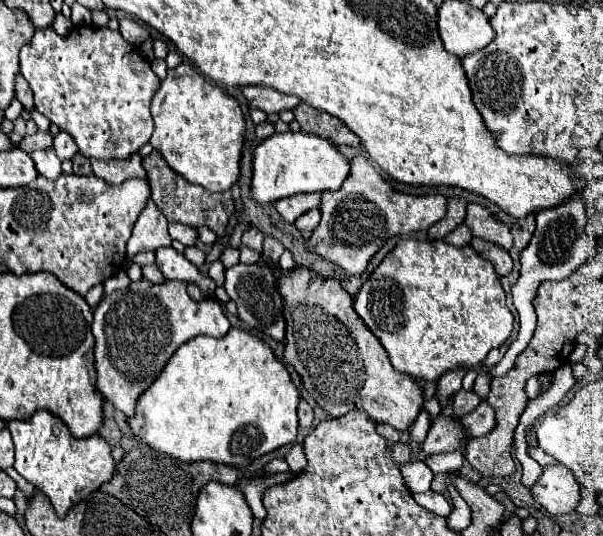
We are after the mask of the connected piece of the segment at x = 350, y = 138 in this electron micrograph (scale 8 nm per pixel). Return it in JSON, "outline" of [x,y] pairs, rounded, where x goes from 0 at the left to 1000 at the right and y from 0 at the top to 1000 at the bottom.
{"outline":[[[506,190],[489,198],[486,213],[489,213],[489,224],[499,231],[502,246],[516,246],[532,257],[542,257],[556,272],[566,272],[566,269],[595,272],[599,269],[595,254],[589,246],[582,246],[562,220],[556,220],[536,205],[526,205]]]}

